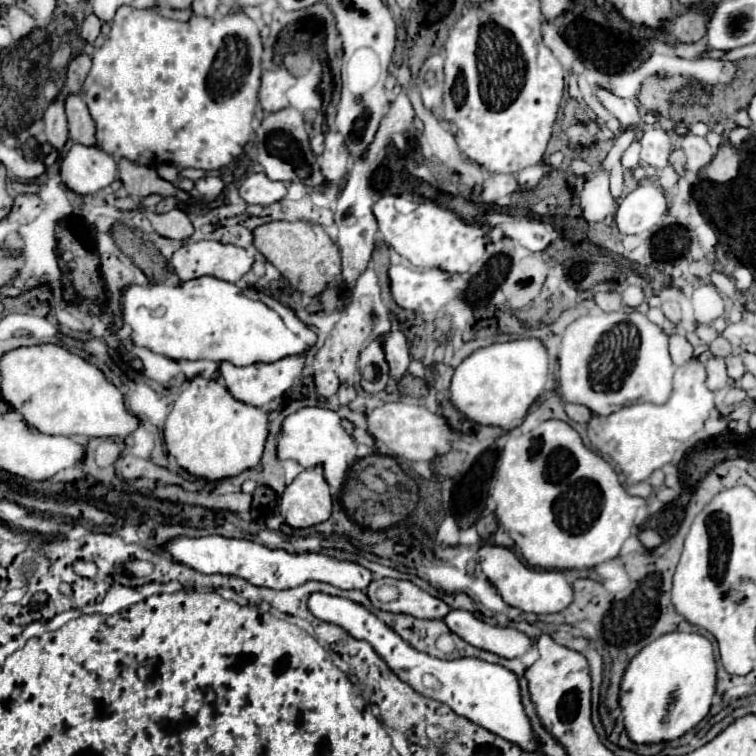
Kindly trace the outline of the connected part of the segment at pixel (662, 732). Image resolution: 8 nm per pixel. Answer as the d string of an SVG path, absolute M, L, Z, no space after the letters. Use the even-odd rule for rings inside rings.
M694 632L664 634L644 646L624 670L620 682L620 710L624 718L624 730L628 738L636 744L658 744L676 740L706 718L712 706L714 692L716 660L710 640ZM670 692L678 692L678 700L668 723L662 724L662 714Z

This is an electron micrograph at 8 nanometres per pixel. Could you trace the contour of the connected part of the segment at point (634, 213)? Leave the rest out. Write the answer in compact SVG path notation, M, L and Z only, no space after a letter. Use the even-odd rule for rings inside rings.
M640 184L636 190L624 196L616 210L616 226L620 234L636 234L638 230L648 230L648 222L652 224L666 212L666 198L656 184Z

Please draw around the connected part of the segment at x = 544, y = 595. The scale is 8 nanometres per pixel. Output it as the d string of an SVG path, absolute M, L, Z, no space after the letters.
M482 546L478 550L482 562L480 568L486 574L486 578L496 586L496 590L502 594L504 602L516 608L524 608L524 612L534 612L534 614L554 614L562 608L566 608L572 602L572 588L566 582L564 574L558 570L536 570L526 564L522 564L512 550L502 548L502 546Z

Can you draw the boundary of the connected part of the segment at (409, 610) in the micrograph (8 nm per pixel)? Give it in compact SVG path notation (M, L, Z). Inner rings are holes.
M380 578L380 580L372 580L370 586L366 588L366 594L372 602L372 606L380 608L380 610L390 610L390 612L400 612L400 614L410 614L414 618L444 618L448 614L448 606L440 600L434 598L432 594L420 590L418 586L414 586L408 580L394 580L394 578ZM378 586L396 586L400 596L388 604L382 604L374 598L374 592Z

